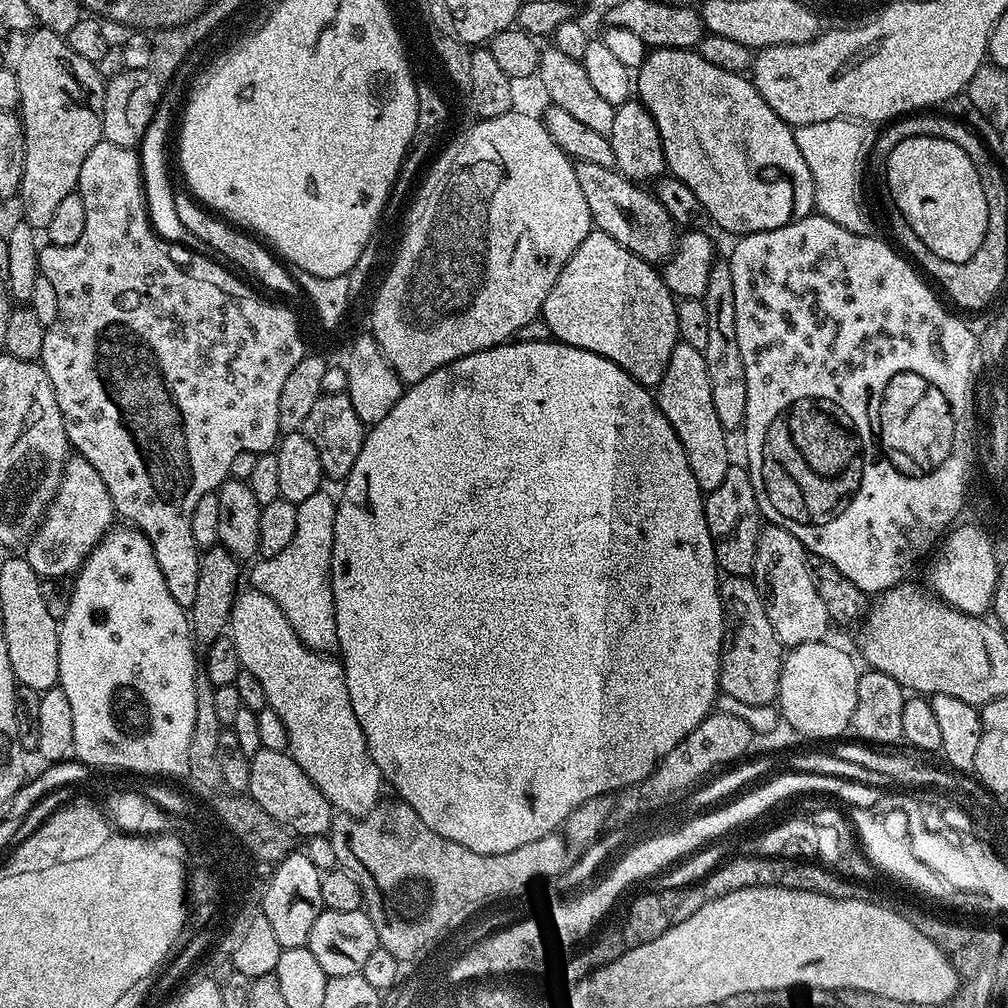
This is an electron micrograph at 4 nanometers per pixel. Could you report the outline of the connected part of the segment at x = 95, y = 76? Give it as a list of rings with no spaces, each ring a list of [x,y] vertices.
[[[37,27],[27,33],[25,40],[28,41],[20,52],[20,61],[15,61],[14,64],[20,91],[18,115],[24,123],[26,138],[26,164],[22,166],[18,201],[20,200],[20,208],[24,211],[23,223],[29,224],[33,230],[46,230],[50,226],[50,217],[62,203],[62,198],[77,191],[82,162],[86,162],[86,154],[90,154],[90,150],[94,150],[94,146],[99,144],[103,137],[102,114],[106,80],[100,76],[93,61],[82,58],[82,54],[74,54],[67,39],[54,30]]]

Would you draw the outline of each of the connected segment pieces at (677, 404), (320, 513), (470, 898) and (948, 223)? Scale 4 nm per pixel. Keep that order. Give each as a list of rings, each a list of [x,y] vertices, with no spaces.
[[[683,342],[674,346],[674,354],[670,354],[666,374],[662,374],[660,383],[655,385],[654,399],[666,422],[670,422],[674,434],[678,434],[682,450],[686,450],[686,462],[690,462],[694,482],[698,482],[701,493],[718,490],[730,466],[729,437],[722,422],[718,422],[718,414],[714,410],[714,397],[710,395],[710,374],[706,374],[706,362],[701,349]]]
[[[321,490],[310,494],[306,502],[297,504],[296,513],[298,526],[294,530],[294,538],[290,538],[290,546],[286,546],[286,550],[279,554],[257,559],[251,565],[251,587],[266,594],[266,598],[274,598],[274,602],[278,602],[278,610],[286,614],[290,626],[294,626],[294,634],[298,634],[298,638],[307,648],[332,654],[340,646],[332,589],[336,500],[333,493],[331,496],[327,490]]]
[[[381,803],[361,817],[333,815],[330,837],[335,863],[350,873],[362,890],[363,911],[368,913],[370,922],[374,922],[377,945],[390,950],[390,954],[401,962],[412,960],[419,952],[426,951],[435,940],[442,939],[483,904],[516,896],[526,891],[535,880],[557,876],[570,864],[570,845],[563,835],[534,838],[534,842],[526,842],[526,846],[518,846],[518,850],[506,850],[506,854],[478,854],[466,850],[466,846],[458,846],[458,842],[450,838],[442,838],[442,834],[434,834],[434,830],[414,814],[409,804],[395,803]]]
[[[919,134],[916,137],[910,137],[904,141],[900,141],[898,145],[889,150],[884,162],[884,176],[888,179],[888,192],[892,195],[893,202],[896,203],[895,211],[899,215],[904,216],[906,222],[910,224],[910,229],[914,230],[914,234],[918,238],[922,238],[922,242],[926,242],[926,246],[930,250],[934,250],[935,253],[948,257],[949,260],[964,260],[965,256],[971,256],[973,249],[978,248],[977,244],[981,244],[981,236],[983,236],[984,232],[985,206],[982,181],[978,176],[978,170],[974,166],[974,162],[970,162],[970,154],[966,154],[964,144],[960,142],[955,144],[954,141],[947,140],[944,136],[925,136],[925,134]]]

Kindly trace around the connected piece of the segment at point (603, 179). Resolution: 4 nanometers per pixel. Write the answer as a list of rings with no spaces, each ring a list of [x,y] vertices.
[[[594,162],[577,163],[576,173],[578,174],[578,186],[582,186],[582,195],[590,206],[595,231],[610,234],[610,238],[614,238],[614,242],[618,242],[618,246],[626,246],[626,250],[630,250],[630,254],[649,262],[663,262],[672,255],[678,239],[677,225],[673,224],[670,214],[666,214],[666,206],[662,206],[662,202],[658,202],[656,195],[649,189],[648,192],[644,189],[647,187],[629,180],[615,168],[594,166]]]

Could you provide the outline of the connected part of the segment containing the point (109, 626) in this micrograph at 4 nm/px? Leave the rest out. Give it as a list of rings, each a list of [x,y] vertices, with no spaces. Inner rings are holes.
[[[116,526],[113,527],[111,532],[107,532],[107,534],[104,535],[104,540],[87,558],[84,559],[84,564],[80,567],[79,572],[75,573],[72,586],[72,597],[70,598],[70,610],[66,610],[66,614],[64,615],[63,620],[59,621],[58,627],[60,629],[60,641],[58,642],[58,670],[60,671],[60,683],[58,686],[66,694],[66,699],[70,701],[70,711],[74,714],[75,759],[96,770],[97,768],[116,768],[112,770],[115,770],[117,773],[139,773],[143,774],[145,777],[151,778],[170,778],[166,776],[187,777],[188,767],[190,766],[190,736],[194,734],[194,706],[196,705],[196,699],[194,698],[194,678],[198,671],[198,652],[196,656],[197,645],[194,643],[189,613],[182,606],[178,606],[178,602],[174,602],[174,597],[170,595],[170,589],[166,586],[166,578],[162,578],[162,570],[158,570],[158,558],[154,558],[154,550],[150,546],[150,542],[142,533],[131,526]]]

